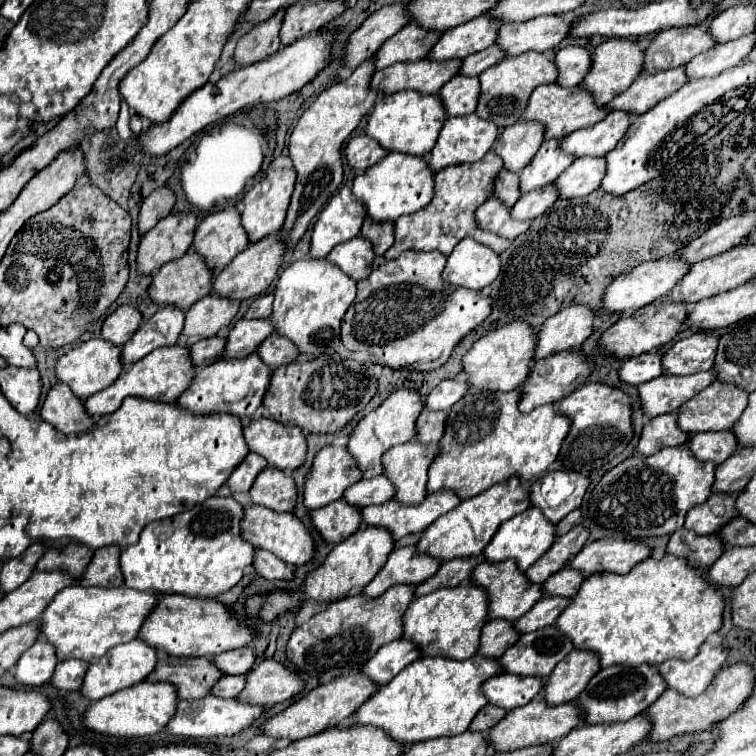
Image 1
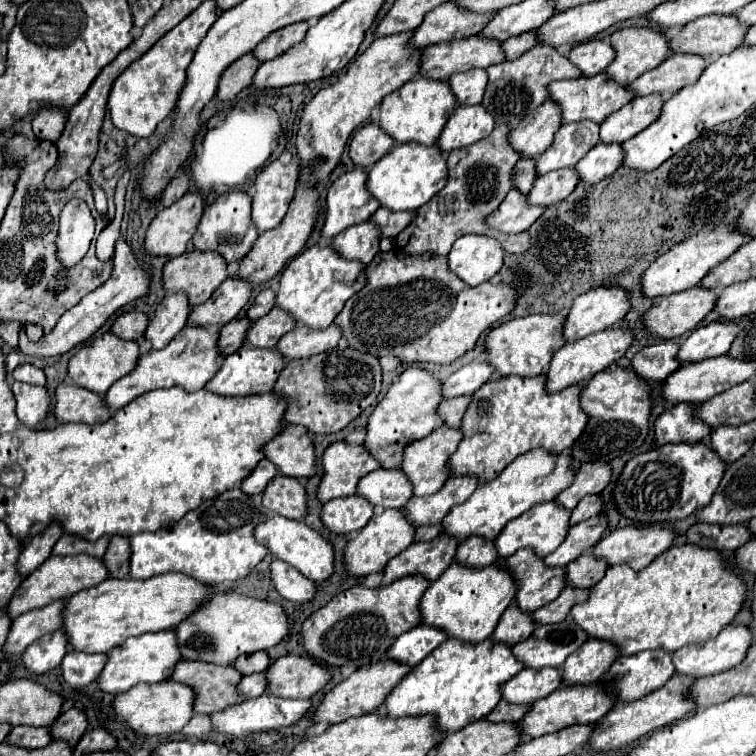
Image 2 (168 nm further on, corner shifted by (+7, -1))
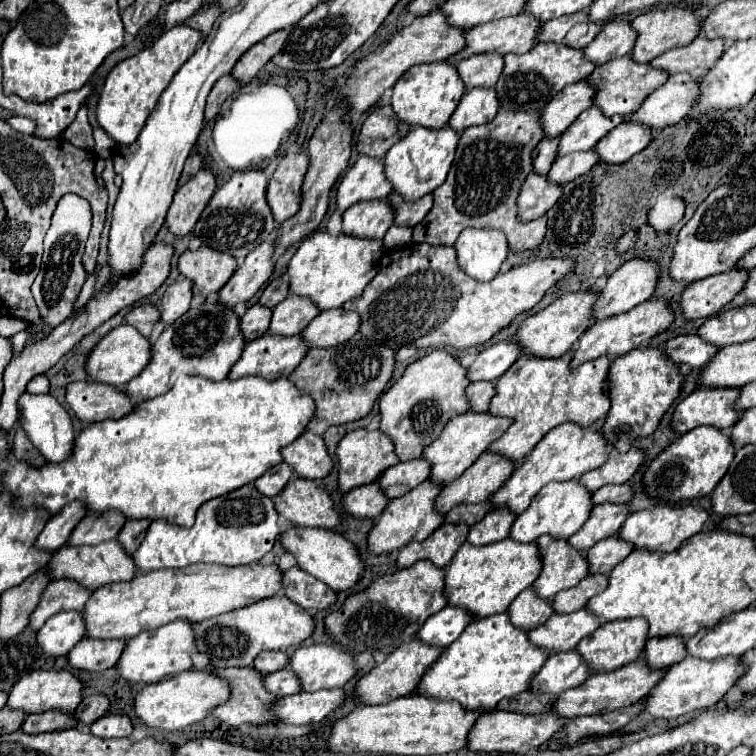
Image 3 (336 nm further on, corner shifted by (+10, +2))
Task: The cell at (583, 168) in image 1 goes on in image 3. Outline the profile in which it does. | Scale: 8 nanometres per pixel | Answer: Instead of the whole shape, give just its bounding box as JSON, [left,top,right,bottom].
[594,122,650,164]

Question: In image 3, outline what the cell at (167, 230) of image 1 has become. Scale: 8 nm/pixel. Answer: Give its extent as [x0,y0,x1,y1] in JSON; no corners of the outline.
[164,168,216,238]

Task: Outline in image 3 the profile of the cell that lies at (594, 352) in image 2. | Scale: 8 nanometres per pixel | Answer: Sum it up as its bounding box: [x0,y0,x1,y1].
[570,300,672,368]

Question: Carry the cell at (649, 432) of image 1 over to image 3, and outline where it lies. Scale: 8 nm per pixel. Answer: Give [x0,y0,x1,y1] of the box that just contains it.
[672,388,738,434]

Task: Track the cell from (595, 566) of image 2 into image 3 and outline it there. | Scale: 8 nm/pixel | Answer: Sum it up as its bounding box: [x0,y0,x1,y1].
[586,536,632,574]

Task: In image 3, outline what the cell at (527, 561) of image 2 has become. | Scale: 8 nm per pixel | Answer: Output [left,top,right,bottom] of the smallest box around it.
[536,536,588,600]

